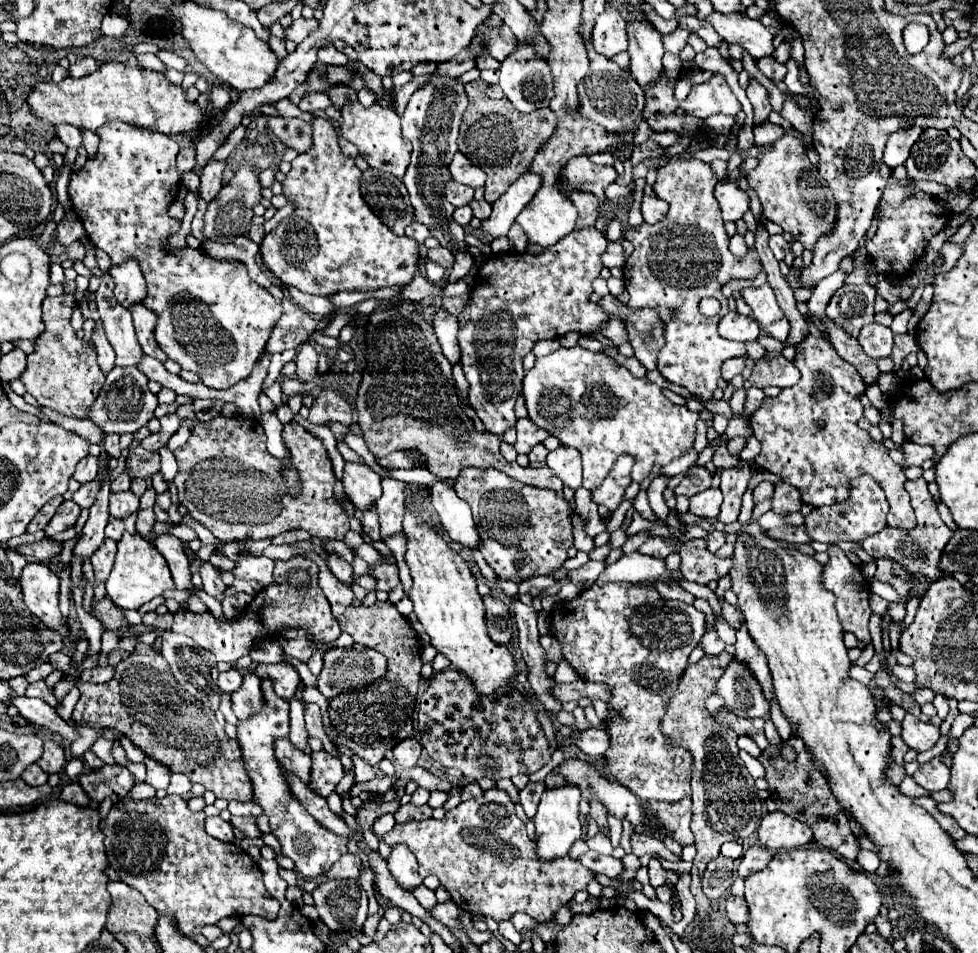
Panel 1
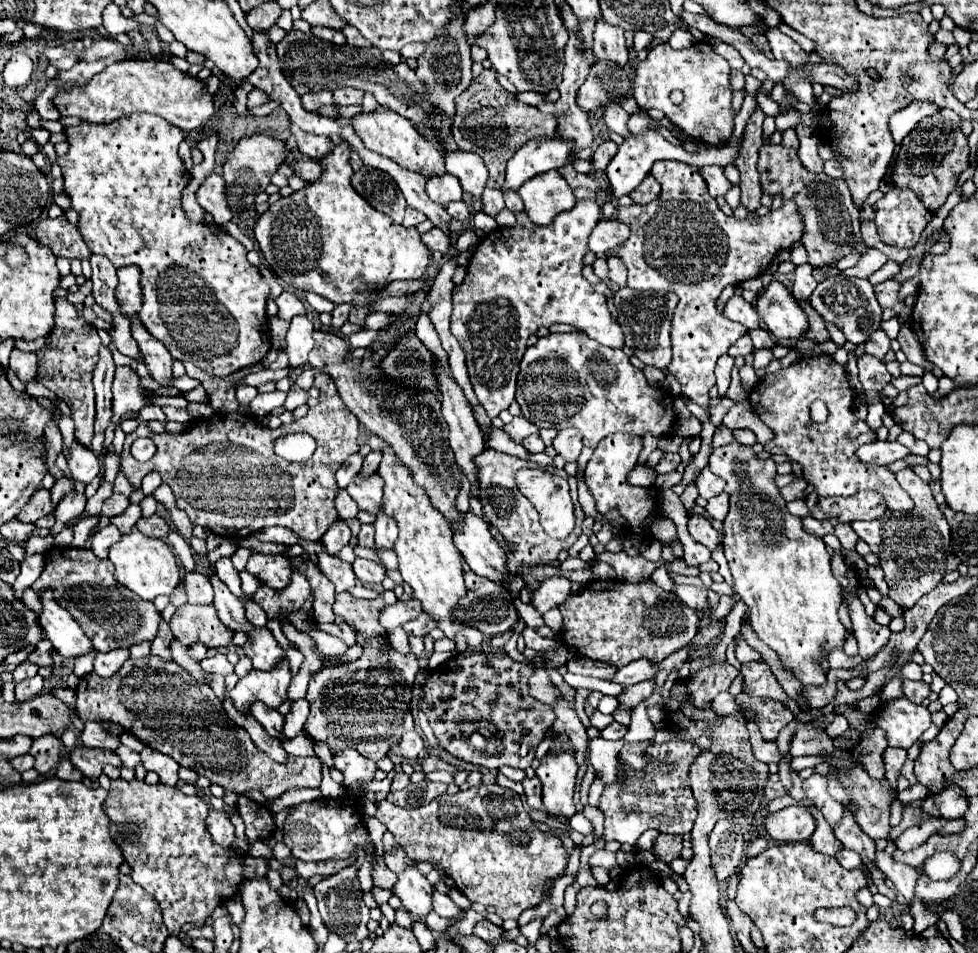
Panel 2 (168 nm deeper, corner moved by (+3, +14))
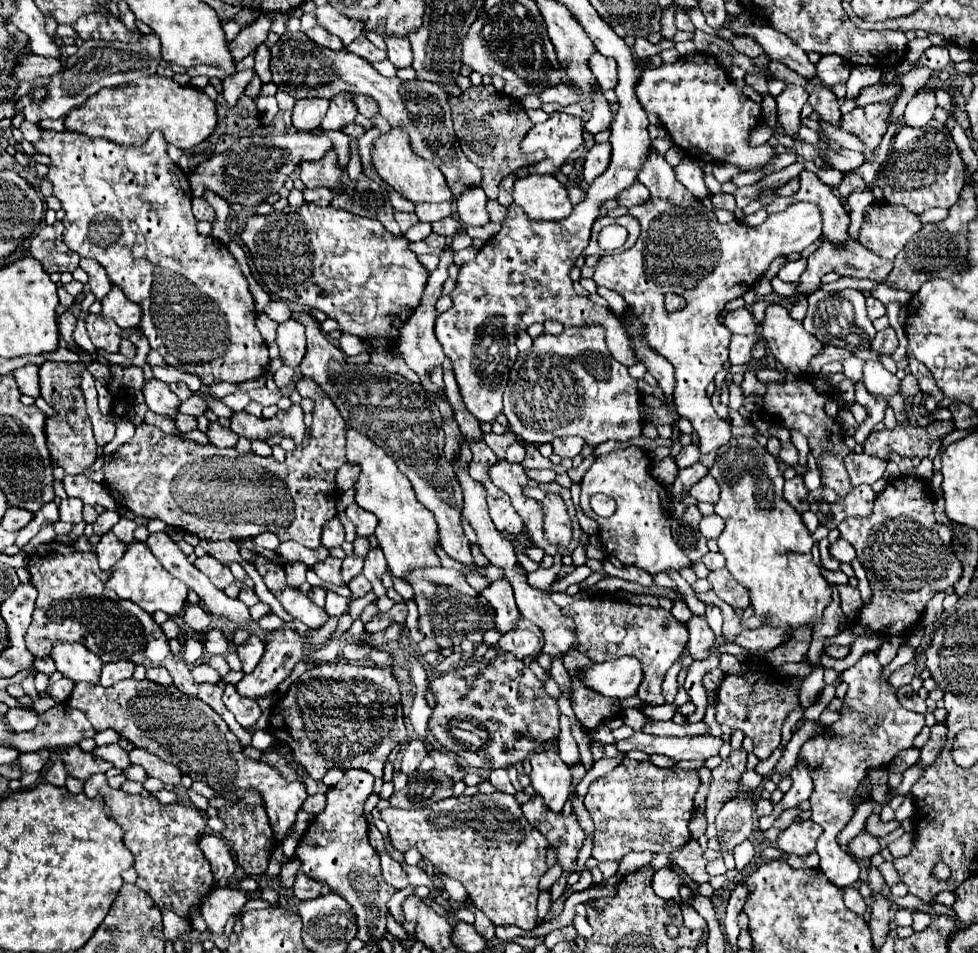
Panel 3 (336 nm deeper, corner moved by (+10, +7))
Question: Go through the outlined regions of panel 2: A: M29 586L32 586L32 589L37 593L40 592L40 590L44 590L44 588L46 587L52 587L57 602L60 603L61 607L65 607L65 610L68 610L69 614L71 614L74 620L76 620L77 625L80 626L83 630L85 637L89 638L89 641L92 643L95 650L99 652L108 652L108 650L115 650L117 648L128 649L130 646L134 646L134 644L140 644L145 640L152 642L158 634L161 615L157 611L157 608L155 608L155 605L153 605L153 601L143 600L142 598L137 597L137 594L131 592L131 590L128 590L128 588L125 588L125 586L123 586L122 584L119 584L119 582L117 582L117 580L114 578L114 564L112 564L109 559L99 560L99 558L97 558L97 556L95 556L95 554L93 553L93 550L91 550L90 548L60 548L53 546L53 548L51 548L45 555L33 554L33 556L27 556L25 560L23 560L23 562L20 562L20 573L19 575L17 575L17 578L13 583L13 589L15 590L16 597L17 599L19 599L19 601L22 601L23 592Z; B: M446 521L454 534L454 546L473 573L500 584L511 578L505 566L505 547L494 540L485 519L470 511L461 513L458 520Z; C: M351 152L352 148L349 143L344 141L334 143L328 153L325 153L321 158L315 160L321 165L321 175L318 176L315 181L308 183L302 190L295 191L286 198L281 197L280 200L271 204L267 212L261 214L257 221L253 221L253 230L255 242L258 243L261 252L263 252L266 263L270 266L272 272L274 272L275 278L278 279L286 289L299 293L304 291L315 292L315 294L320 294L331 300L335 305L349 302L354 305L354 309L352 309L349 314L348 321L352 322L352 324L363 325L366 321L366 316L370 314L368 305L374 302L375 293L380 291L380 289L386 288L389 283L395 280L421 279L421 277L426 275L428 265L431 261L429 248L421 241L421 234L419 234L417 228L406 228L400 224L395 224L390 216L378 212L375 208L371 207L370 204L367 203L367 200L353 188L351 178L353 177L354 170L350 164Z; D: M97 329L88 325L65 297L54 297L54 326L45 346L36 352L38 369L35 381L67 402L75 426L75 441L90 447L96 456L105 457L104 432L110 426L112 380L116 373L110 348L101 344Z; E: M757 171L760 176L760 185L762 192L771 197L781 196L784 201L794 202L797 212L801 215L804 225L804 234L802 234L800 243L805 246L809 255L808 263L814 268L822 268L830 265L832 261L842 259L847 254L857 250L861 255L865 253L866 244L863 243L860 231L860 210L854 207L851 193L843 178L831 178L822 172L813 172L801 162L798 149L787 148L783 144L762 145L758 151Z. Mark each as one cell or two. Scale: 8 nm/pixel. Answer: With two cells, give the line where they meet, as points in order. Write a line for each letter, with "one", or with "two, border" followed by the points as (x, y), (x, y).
A: two, border (45, 555), (43, 569), (32, 585)
B: one
C: one
D: two, border (101, 344), (98, 347), (98, 359), (91, 374), (95, 415), (90, 447)
E: one

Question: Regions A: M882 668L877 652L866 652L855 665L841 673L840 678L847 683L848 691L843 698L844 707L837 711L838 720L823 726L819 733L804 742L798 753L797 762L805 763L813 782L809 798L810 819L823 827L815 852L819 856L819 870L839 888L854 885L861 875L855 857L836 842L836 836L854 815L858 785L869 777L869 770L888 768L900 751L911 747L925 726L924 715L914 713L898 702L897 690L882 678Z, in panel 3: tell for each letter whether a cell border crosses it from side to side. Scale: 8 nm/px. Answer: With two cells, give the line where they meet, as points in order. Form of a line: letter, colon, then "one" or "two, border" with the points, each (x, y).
A: one

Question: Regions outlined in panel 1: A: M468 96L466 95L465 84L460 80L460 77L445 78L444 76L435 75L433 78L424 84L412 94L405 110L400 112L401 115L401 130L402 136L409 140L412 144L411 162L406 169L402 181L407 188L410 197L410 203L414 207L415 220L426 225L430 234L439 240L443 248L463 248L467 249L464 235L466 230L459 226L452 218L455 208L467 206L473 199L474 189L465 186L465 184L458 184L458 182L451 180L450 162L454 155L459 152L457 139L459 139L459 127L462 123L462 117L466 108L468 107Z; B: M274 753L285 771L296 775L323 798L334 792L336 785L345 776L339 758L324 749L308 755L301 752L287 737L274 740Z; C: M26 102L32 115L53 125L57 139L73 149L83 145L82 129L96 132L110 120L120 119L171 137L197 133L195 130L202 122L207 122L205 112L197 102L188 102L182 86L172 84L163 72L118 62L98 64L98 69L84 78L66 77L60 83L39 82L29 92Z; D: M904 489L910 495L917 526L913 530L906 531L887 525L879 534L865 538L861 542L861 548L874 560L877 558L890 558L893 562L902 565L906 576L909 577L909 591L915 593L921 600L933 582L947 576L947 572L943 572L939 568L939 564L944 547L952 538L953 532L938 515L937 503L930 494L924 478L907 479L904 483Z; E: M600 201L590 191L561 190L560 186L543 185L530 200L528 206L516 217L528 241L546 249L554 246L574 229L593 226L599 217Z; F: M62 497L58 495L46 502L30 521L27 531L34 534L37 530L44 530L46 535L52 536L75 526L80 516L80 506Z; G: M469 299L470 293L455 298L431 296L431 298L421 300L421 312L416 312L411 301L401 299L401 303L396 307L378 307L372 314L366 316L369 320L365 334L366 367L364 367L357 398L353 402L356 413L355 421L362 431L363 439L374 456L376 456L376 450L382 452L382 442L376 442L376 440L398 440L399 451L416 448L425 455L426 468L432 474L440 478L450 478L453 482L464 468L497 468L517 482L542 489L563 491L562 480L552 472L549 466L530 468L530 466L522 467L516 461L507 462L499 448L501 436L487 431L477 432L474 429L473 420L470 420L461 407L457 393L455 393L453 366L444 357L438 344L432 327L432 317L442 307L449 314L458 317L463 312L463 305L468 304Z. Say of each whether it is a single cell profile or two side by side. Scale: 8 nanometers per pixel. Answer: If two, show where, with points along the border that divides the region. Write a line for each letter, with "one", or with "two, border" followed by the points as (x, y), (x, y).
A: two, border (450, 178), (443, 185), (443, 197), (455, 207)
B: two, border (310, 755), (310, 777), (307, 782)
C: two, border (53, 125), (55, 123), (71, 124), (75, 125), (80, 131)
D: one
E: two, border (564, 190), (564, 194), (576, 208), (575, 228)
F: two, border (65, 501), (56, 509), (45, 525), (45, 530)
G: one

